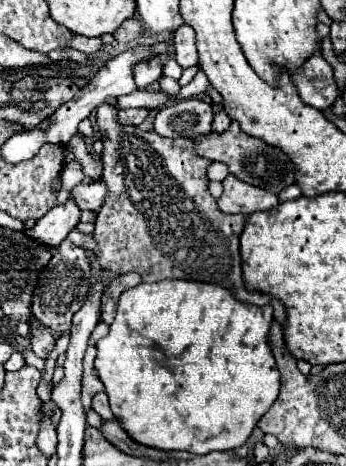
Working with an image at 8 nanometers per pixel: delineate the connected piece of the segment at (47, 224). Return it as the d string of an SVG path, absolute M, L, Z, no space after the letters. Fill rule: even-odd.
M67 201L65 205L57 205L45 217L41 217L35 227L27 229L25 235L41 243L43 247L59 247L69 231L79 223L79 213L81 211L71 201Z

